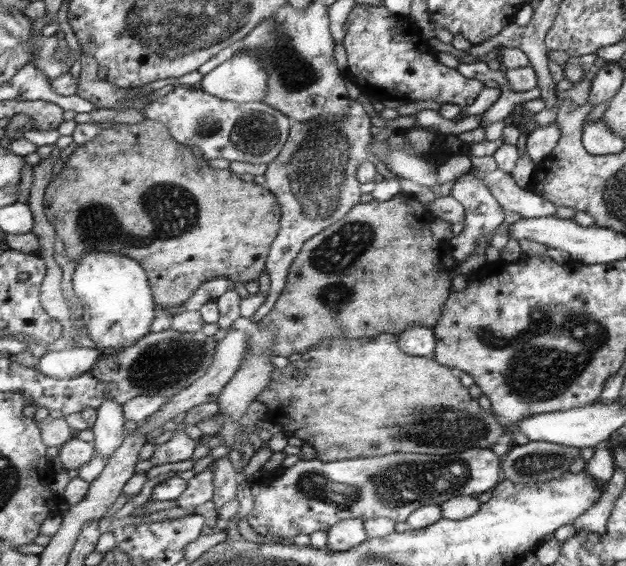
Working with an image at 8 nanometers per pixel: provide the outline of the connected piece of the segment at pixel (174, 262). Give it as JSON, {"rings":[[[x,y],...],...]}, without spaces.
{"rings":[[[144,118],[141,122],[133,124],[113,123],[108,128],[100,129],[100,132],[76,149],[65,159],[61,171],[50,181],[43,194],[43,209],[47,219],[56,229],[56,234],[63,241],[64,250],[70,259],[76,261],[92,249],[96,251],[108,251],[115,255],[126,255],[142,264],[147,270],[150,286],[156,297],[156,302],[165,311],[176,311],[182,307],[194,293],[203,285],[203,282],[215,280],[219,276],[227,277],[227,280],[246,281],[257,280],[261,273],[266,271],[266,259],[269,257],[270,247],[274,239],[278,237],[281,229],[281,206],[277,196],[265,188],[265,185],[257,185],[241,180],[240,176],[232,169],[215,169],[207,164],[207,161],[193,161],[193,151],[190,147],[181,145],[170,134],[169,128],[157,120]]]}

